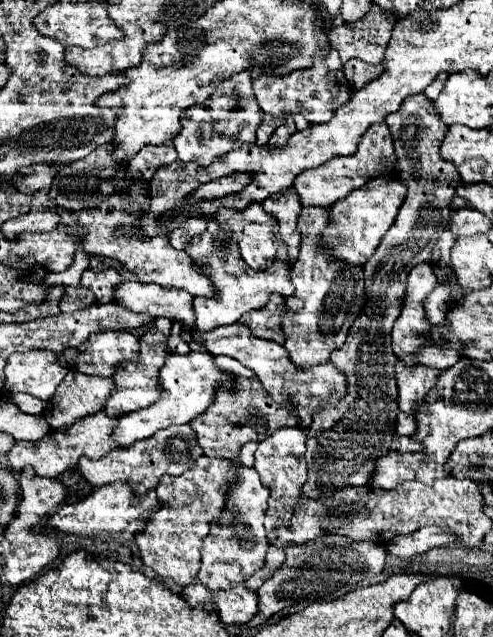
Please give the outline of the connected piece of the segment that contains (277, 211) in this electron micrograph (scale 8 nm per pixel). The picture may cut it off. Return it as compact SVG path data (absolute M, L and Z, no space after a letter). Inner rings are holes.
M285 191L277 199L271 197L271 199L263 201L263 209L277 219L279 235L281 235L283 243L287 245L289 263L295 263L295 259L299 255L299 243L301 243L301 233L299 233L301 207L299 207L299 199L295 199L295 195L291 195L291 191Z

